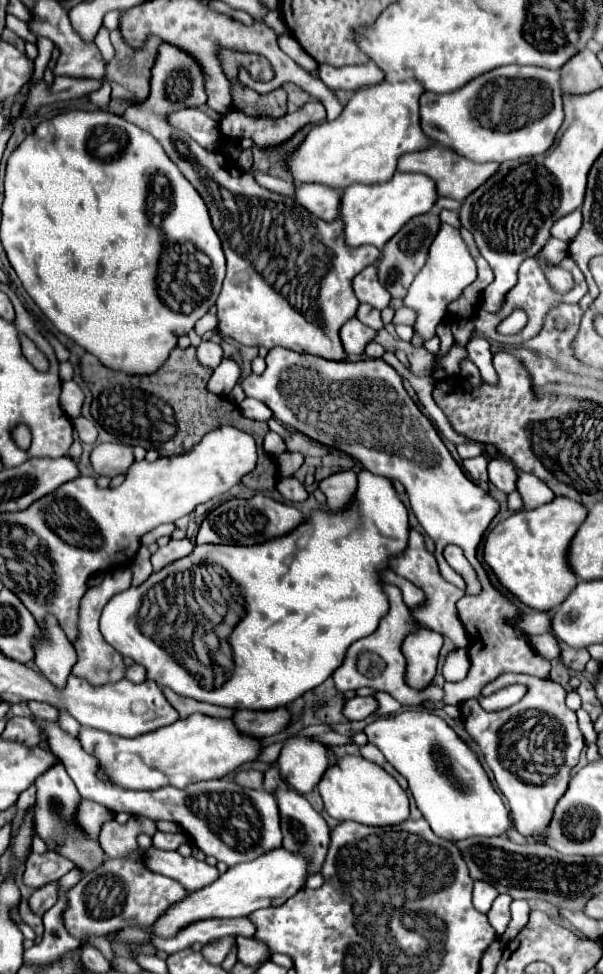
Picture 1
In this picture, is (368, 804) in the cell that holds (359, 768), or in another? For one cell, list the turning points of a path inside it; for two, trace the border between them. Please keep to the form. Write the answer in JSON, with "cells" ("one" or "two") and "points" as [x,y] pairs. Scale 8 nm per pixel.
{"cells":"one","points":[[362,795]]}

